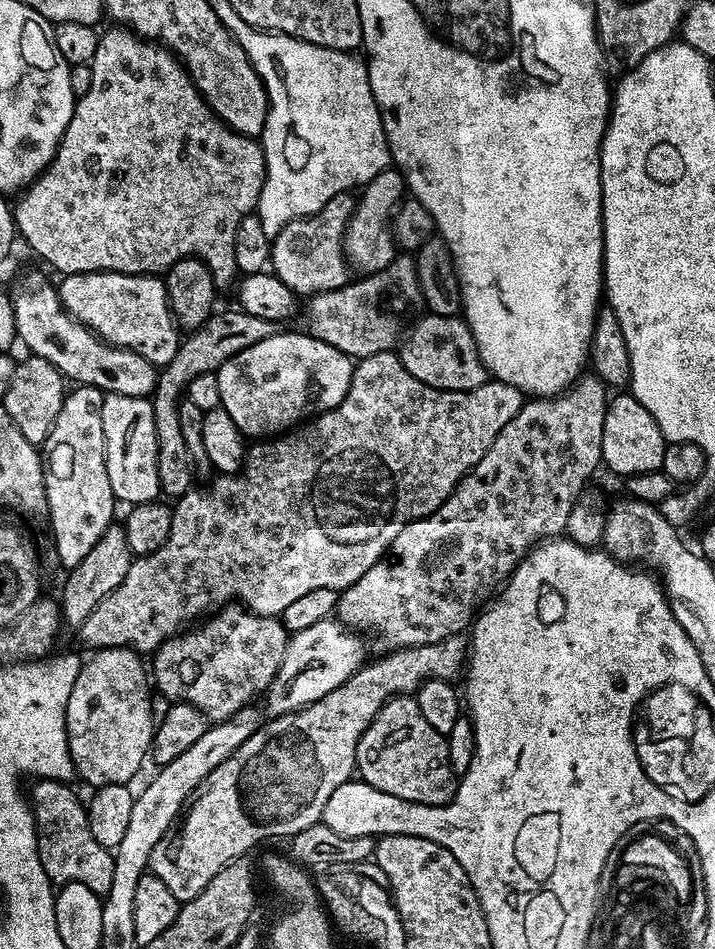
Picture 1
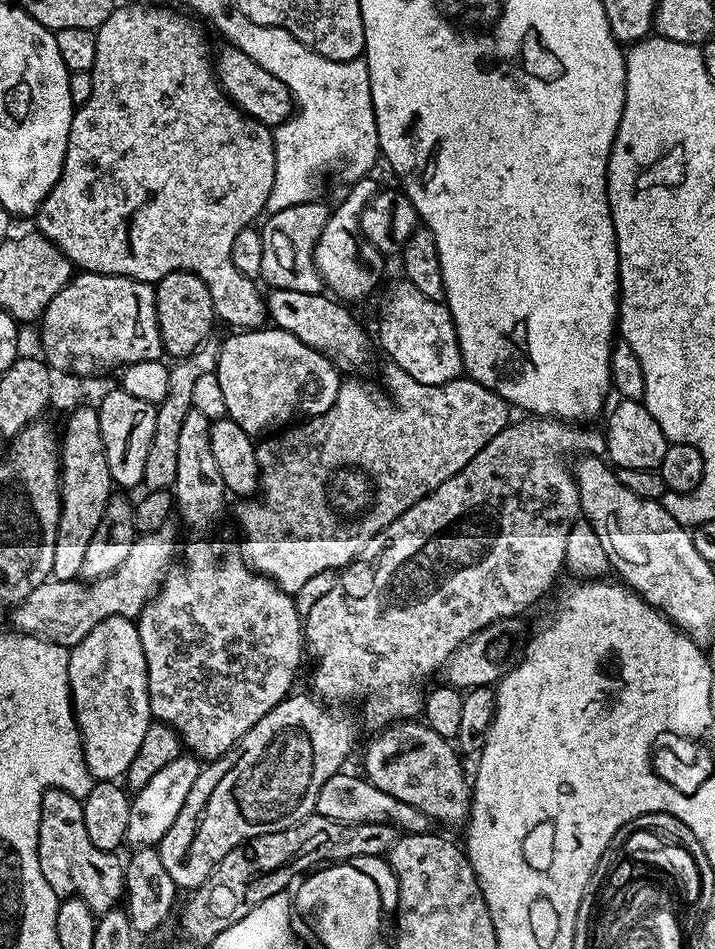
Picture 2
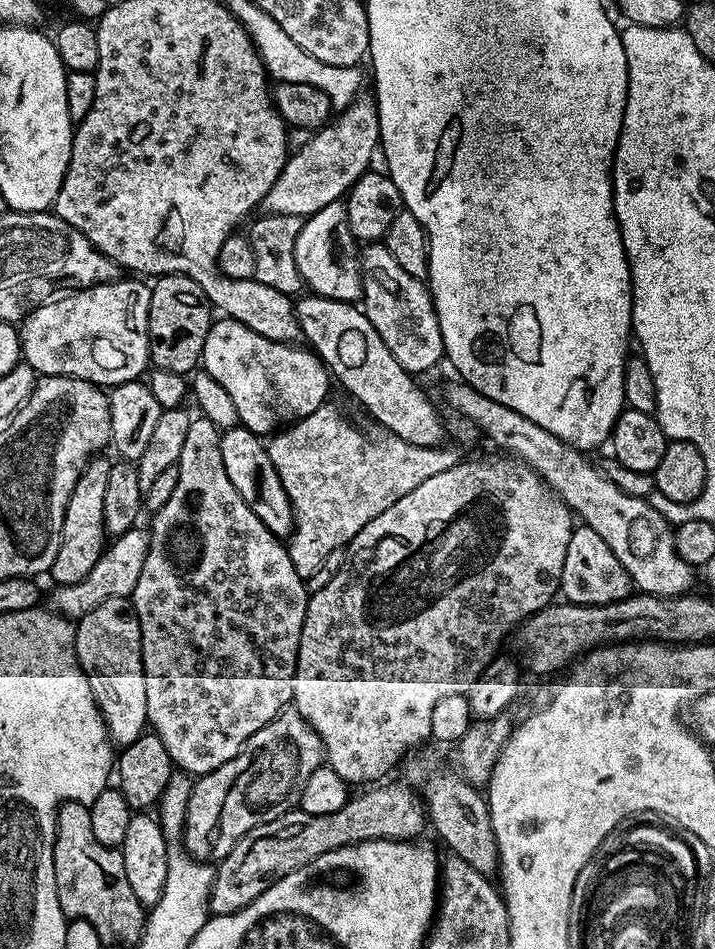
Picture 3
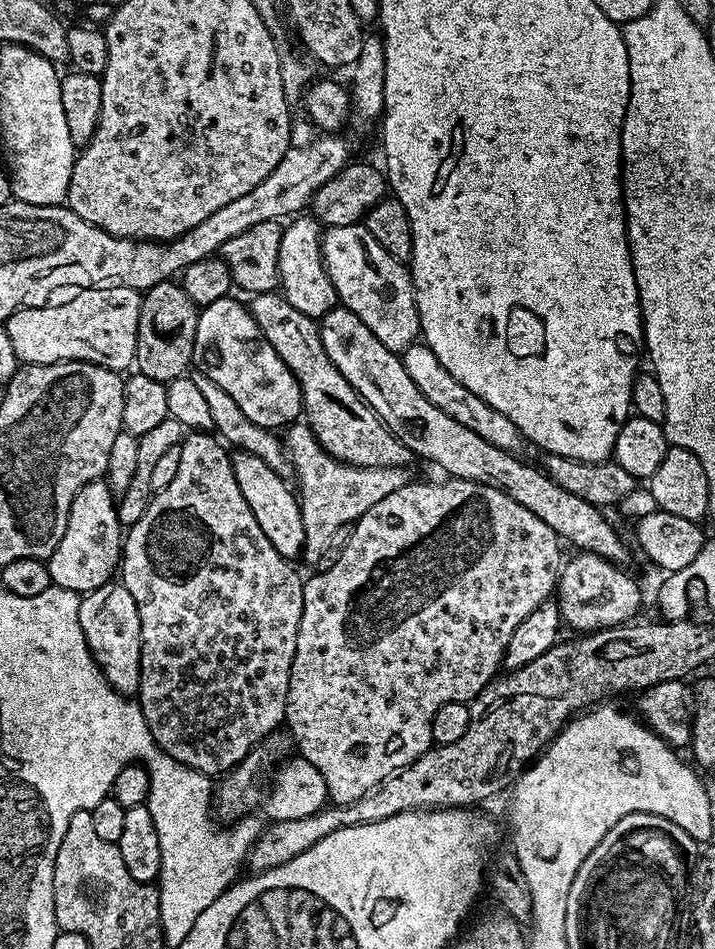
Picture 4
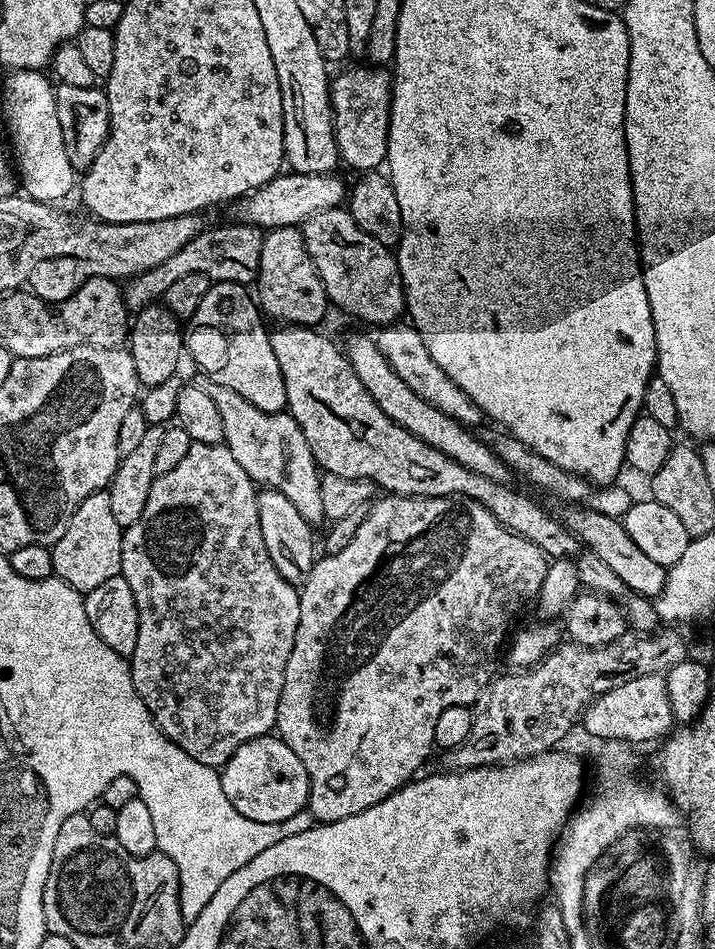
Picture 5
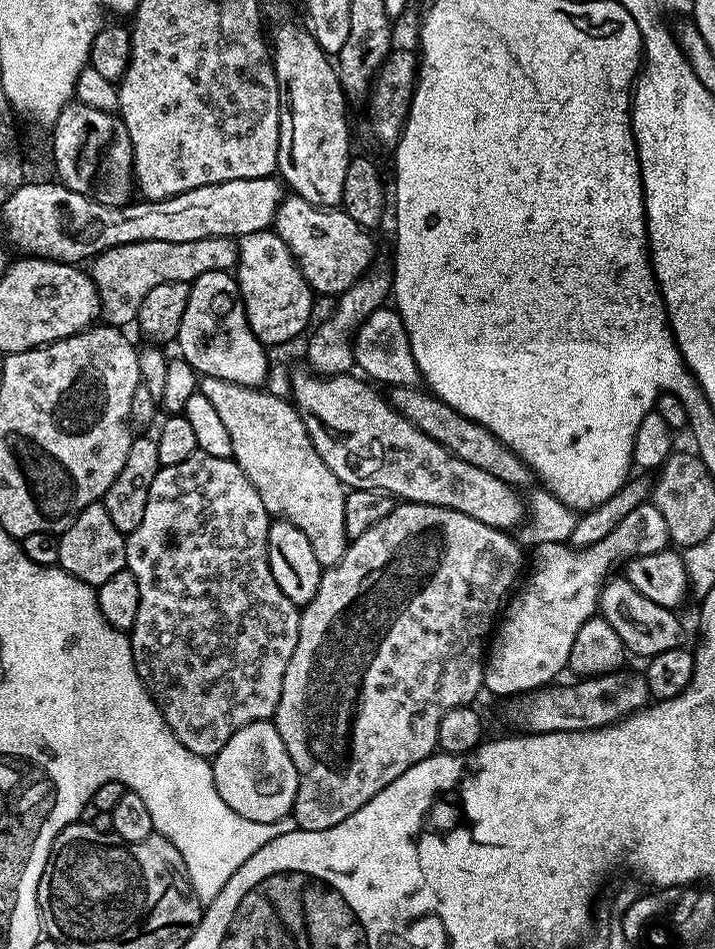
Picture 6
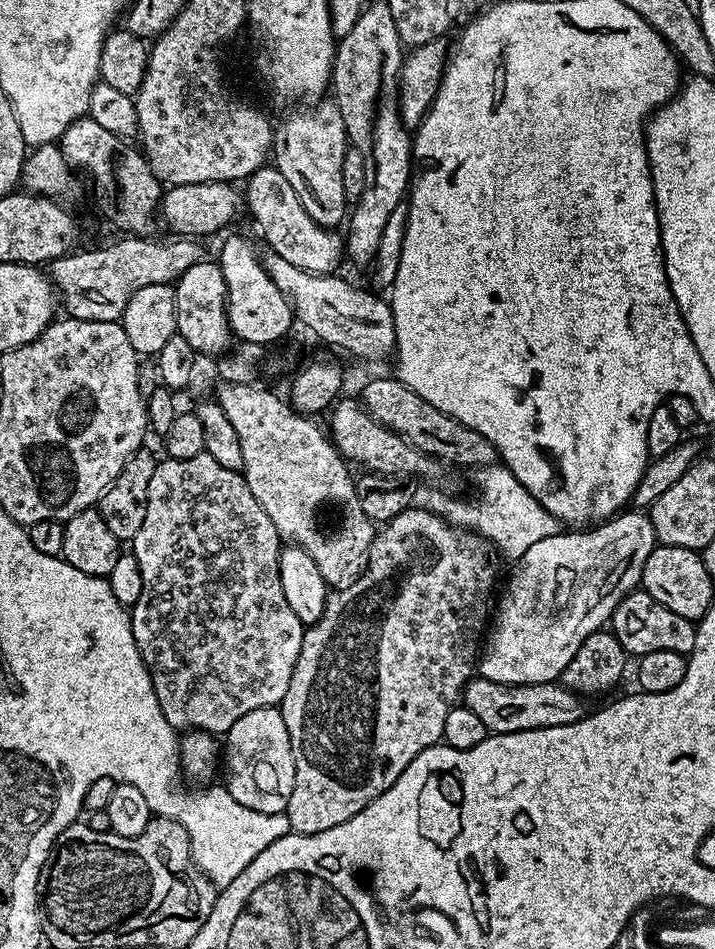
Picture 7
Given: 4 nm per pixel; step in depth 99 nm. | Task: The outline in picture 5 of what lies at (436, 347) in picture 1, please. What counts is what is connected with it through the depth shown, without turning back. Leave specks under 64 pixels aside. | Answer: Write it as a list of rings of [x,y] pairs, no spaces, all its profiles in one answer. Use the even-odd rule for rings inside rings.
[[[343,207],[322,210],[314,214],[302,225],[306,250],[322,278],[322,286],[326,290],[329,301],[336,304],[344,312],[365,320],[368,324],[383,326],[395,324],[405,315],[406,305],[404,303],[404,287],[400,277],[400,268],[396,264],[396,257],[382,242],[374,242],[358,222],[354,222],[352,215]]]

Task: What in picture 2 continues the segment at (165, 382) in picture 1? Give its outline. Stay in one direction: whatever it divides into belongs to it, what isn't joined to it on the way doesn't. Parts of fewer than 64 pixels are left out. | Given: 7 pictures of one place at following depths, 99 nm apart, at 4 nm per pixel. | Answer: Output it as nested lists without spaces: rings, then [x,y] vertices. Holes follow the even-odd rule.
[[[209,338],[201,342],[192,353],[184,359],[177,359],[168,369],[170,374],[170,387],[166,389],[166,398],[156,405],[154,418],[154,438],[150,441],[150,450],[146,453],[146,474],[143,487],[150,492],[157,492],[163,488],[171,489],[176,483],[178,474],[178,438],[182,431],[182,422],[186,414],[193,412],[192,399],[194,398],[194,385],[201,374],[216,371],[221,341]]]

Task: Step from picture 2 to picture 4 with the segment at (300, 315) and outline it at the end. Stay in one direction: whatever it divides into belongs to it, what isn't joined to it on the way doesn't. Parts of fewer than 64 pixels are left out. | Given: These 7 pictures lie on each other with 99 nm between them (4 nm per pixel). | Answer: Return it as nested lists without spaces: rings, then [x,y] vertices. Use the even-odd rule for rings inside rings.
[[[337,306],[331,308],[325,316],[320,317],[318,323],[322,346],[326,346],[326,354],[330,358],[330,362],[334,362],[334,366],[338,366],[342,378],[346,378],[346,382],[350,382],[350,386],[354,386],[356,393],[375,410],[377,418],[412,451],[413,457],[420,459],[421,456],[422,459],[437,464],[449,477],[494,486],[494,490],[502,490],[506,494],[510,494],[510,498],[514,498],[514,502],[518,502],[518,506],[526,506],[526,510],[530,510],[530,514],[542,518],[542,522],[546,522],[546,526],[550,526],[550,530],[554,530],[554,534],[559,536],[561,541],[568,543],[569,540],[574,546],[573,549],[598,554],[598,558],[606,558],[617,566],[627,565],[628,548],[624,545],[623,538],[616,533],[615,526],[604,517],[607,515],[601,509],[586,502],[586,498],[578,498],[575,494],[570,494],[570,490],[562,490],[562,486],[558,486],[551,480],[543,467],[536,465],[535,468],[534,465],[519,460],[519,455],[502,450],[498,446],[490,446],[490,442],[486,442],[486,438],[478,438],[478,434],[474,434],[474,430],[462,426],[462,422],[454,422],[454,418],[450,418],[450,414],[438,410],[438,406],[434,406],[434,402],[430,402],[430,398],[426,398],[422,394],[422,390],[418,390],[418,386],[414,386],[410,374],[406,374],[403,359],[386,346],[382,346],[382,342],[378,342],[378,338],[374,338],[374,334],[370,334],[366,322],[362,322],[362,318],[358,318],[358,314],[354,314],[349,308]]]

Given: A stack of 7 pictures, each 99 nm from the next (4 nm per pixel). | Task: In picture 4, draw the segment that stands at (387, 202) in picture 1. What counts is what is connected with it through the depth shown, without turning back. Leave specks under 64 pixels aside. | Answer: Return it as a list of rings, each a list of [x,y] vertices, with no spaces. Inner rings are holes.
[[[300,214],[283,225],[282,246],[278,246],[279,291],[290,302],[290,306],[302,310],[311,320],[319,321],[338,301],[334,282],[330,282],[320,249],[322,225],[311,214]]]

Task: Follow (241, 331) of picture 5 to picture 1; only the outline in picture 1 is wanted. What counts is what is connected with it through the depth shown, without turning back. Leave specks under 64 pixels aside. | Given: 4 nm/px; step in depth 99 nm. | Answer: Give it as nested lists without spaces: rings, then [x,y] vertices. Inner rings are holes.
[[[303,331],[279,332],[262,338],[262,342],[254,342],[254,346],[234,354],[215,371],[220,407],[226,410],[226,414],[230,414],[230,418],[234,418],[234,426],[238,426],[238,430],[248,438],[272,438],[319,413],[330,411],[342,402],[342,398],[346,398],[346,390],[350,386],[353,357]]]

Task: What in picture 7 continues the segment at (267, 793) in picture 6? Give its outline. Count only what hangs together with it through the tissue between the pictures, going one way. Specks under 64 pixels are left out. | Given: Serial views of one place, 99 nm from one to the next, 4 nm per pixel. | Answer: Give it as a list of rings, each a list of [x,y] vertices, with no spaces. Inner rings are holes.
[[[273,706],[262,710],[250,710],[250,714],[242,714],[234,726],[226,734],[228,740],[228,781],[226,787],[233,798],[242,806],[250,806],[250,810],[258,810],[262,814],[284,812],[290,802],[290,790],[294,790],[294,754],[290,746],[290,734],[286,734],[286,722],[282,718],[279,707]]]

